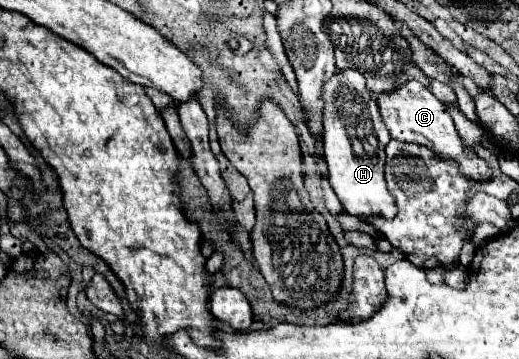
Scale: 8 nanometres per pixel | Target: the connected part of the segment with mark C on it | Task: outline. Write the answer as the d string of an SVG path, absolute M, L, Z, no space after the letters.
M408 80L394 90L378 94L378 108L380 108L382 120L388 126L394 140L428 146L434 152L438 152L442 158L460 162L464 176L470 176L472 180L492 176L490 168L474 152L466 152L466 148L462 148L462 140L454 128L454 122L450 120L450 114L446 112L446 106L418 80Z

